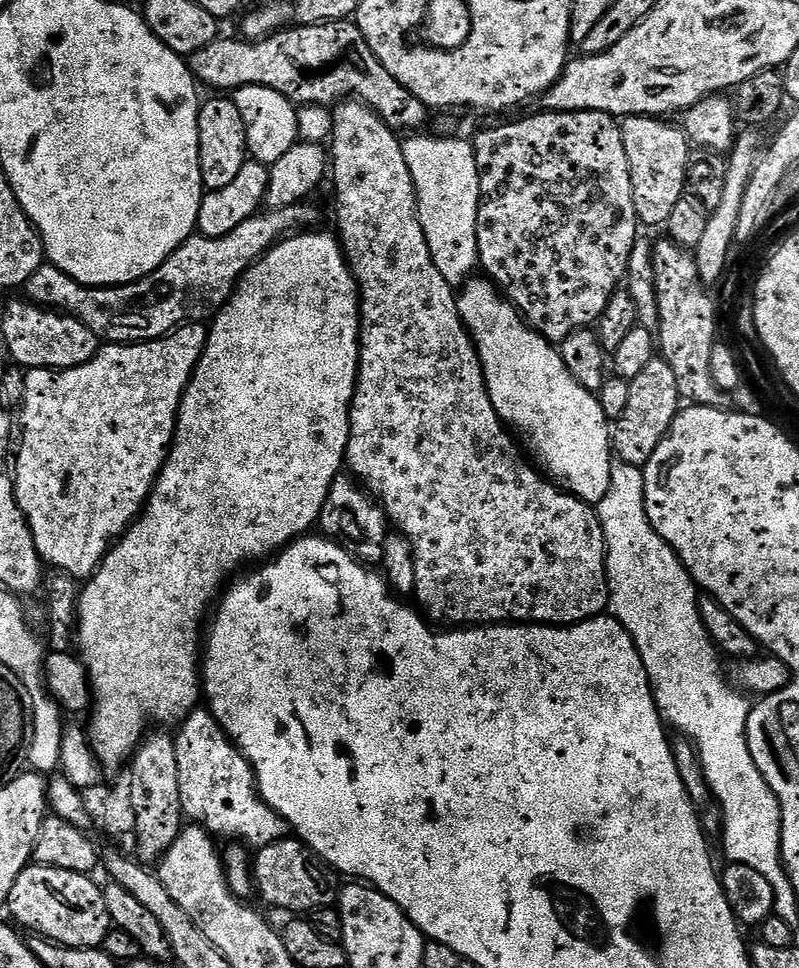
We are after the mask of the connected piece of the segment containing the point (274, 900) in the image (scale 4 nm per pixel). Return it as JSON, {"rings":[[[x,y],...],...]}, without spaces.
{"rings":[[[285,838],[259,849],[251,865],[255,891],[272,908],[292,912],[288,914],[308,914],[313,908],[331,908],[339,901],[342,880],[336,869],[311,848],[305,848],[299,838]]]}

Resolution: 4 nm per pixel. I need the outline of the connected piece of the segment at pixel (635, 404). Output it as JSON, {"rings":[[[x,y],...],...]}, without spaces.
{"rings":[[[654,358],[650,366],[642,369],[638,378],[630,381],[630,399],[622,418],[614,421],[612,428],[612,450],[615,459],[622,464],[643,468],[654,458],[654,450],[668,437],[674,418],[682,410],[682,397],[674,370],[663,358]]]}

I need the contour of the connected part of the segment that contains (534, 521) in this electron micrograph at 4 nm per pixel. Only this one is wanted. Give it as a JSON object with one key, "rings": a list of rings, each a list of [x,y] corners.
{"rings":[[[342,100],[331,109],[331,113],[330,180],[332,176],[332,184],[336,187],[335,231],[338,233],[340,247],[344,249],[344,259],[348,261],[348,267],[360,290],[360,372],[356,376],[356,393],[352,399],[346,464],[351,475],[379,500],[395,531],[402,533],[412,544],[415,603],[429,621],[437,625],[444,624],[440,626],[487,626],[509,622],[571,626],[601,615],[608,607],[608,565],[604,551],[604,531],[597,509],[591,504],[585,504],[572,493],[561,490],[551,479],[541,475],[531,463],[528,465],[524,461],[525,453],[520,453],[515,442],[507,436],[509,433],[506,425],[490,402],[484,371],[480,369],[480,355],[476,353],[476,345],[472,343],[456,305],[457,293],[453,285],[448,284],[442,274],[438,274],[438,266],[434,266],[430,258],[430,246],[426,246],[426,234],[422,230],[416,209],[414,178],[410,178],[410,166],[406,166],[401,137],[360,100]]]}

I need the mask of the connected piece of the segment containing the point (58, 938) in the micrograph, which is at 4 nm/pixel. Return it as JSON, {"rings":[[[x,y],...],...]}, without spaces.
{"rings":[[[32,864],[24,868],[22,874],[18,874],[18,882],[14,882],[14,890],[10,890],[8,895],[6,911],[13,916],[11,919],[21,929],[29,928],[27,930],[29,933],[42,936],[53,944],[65,944],[67,948],[99,948],[103,945],[106,934],[113,927],[113,922],[106,910],[104,888],[96,885],[92,879],[91,875],[83,876],[74,874],[70,870]]]}

